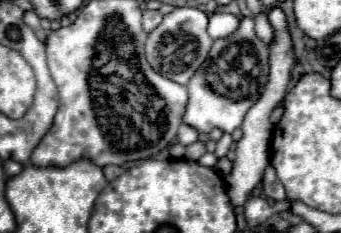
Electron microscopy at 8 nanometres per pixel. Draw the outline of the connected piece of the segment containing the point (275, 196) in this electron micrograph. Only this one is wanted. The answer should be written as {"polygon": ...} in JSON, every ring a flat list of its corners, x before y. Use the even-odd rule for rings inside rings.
{"polygon":[[268,166,266,172,264,172,262,188,264,188,266,198,270,198,270,200,276,200,276,202,284,202,284,200,288,200,286,192,284,192,284,186,282,186,280,180,276,178,276,172,274,172,272,166]]}

